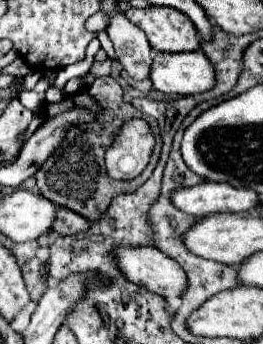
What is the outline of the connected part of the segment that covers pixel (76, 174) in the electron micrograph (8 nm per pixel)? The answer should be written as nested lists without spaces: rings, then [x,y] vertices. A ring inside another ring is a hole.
[[[112,77],[94,79],[92,85],[84,87],[82,91],[78,91],[74,95],[66,95],[64,101],[60,101],[60,103],[46,103],[42,107],[42,115],[48,121],[48,119],[56,117],[58,113],[72,111],[72,109],[82,109],[82,107],[88,109],[88,111],[92,111],[96,115],[96,119],[92,123],[72,125],[72,129],[68,129],[68,133],[64,133],[66,137],[64,137],[62,145],[58,147],[58,151],[52,157],[48,157],[48,161],[44,161],[44,165],[36,171],[34,177],[36,177],[36,183],[38,183],[38,189],[40,189],[42,197],[48,197],[56,205],[72,209],[78,215],[86,217],[88,221],[94,221],[94,219],[98,219],[104,213],[104,209],[110,205],[110,201],[112,201],[112,197],[116,193],[136,191],[152,175],[152,171],[154,171],[154,167],[158,163],[158,157],[160,157],[162,137],[160,137],[160,127],[156,125],[154,117],[148,117],[142,111],[134,109],[130,103],[124,103],[124,99],[122,99],[122,87]],[[128,117],[146,119],[150,123],[154,135],[156,135],[156,145],[154,145],[150,163],[148,163],[148,167],[144,169],[142,175],[138,175],[132,181],[116,181],[116,179],[108,177],[108,173],[106,173],[106,169],[102,165],[102,153],[108,147],[108,143],[112,141],[112,137],[118,131],[118,127],[122,125],[122,121],[128,119]],[[72,159],[78,159],[78,161],[72,161]]]

